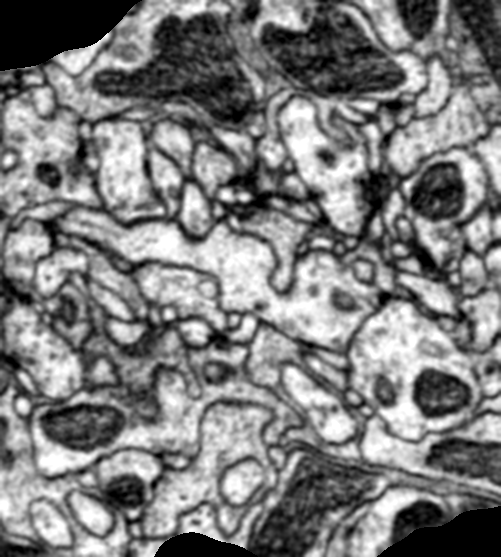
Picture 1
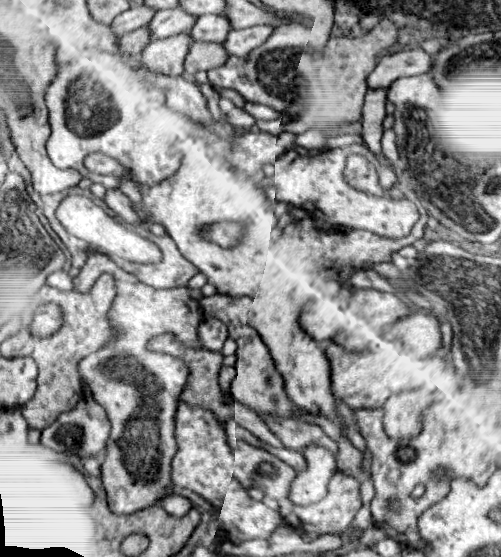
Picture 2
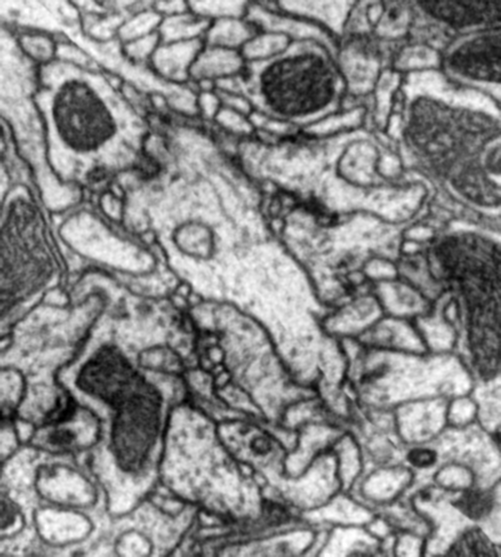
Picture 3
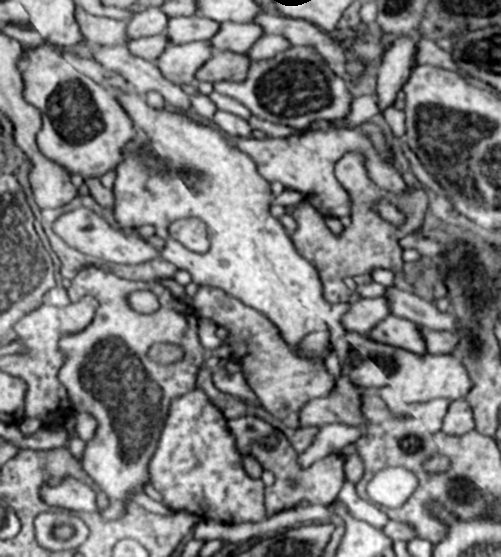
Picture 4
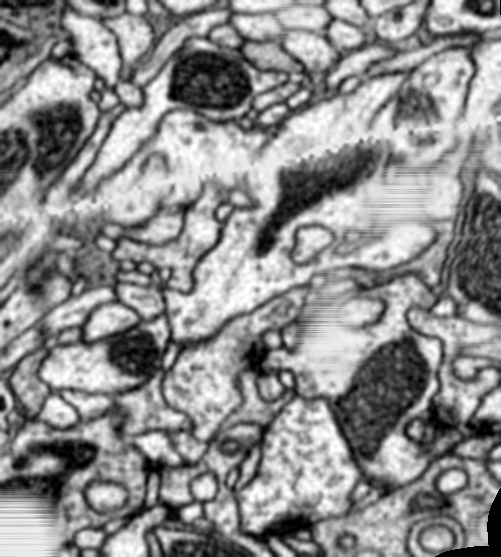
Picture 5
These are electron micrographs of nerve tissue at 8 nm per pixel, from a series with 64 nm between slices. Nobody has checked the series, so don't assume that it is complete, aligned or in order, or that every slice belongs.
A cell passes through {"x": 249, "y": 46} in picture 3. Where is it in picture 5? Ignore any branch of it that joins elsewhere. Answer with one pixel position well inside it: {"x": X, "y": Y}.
{"x": 226, "y": 36}

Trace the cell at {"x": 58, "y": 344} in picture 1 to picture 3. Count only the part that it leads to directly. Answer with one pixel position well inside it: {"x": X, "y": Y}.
{"x": 195, "y": 467}

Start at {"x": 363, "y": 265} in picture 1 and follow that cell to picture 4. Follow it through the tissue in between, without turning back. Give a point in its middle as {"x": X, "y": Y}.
{"x": 303, "y": 161}

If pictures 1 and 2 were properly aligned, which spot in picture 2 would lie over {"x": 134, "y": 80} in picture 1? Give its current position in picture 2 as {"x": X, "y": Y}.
{"x": 482, "y": 348}

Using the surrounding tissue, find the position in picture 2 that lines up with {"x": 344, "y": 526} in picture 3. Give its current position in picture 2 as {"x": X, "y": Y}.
{"x": 361, "y": 548}

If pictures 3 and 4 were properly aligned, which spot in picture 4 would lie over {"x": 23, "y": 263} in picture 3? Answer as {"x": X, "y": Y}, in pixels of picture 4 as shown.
{"x": 18, "y": 260}

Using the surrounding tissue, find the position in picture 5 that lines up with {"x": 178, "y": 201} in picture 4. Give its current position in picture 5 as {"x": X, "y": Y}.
{"x": 321, "y": 209}

